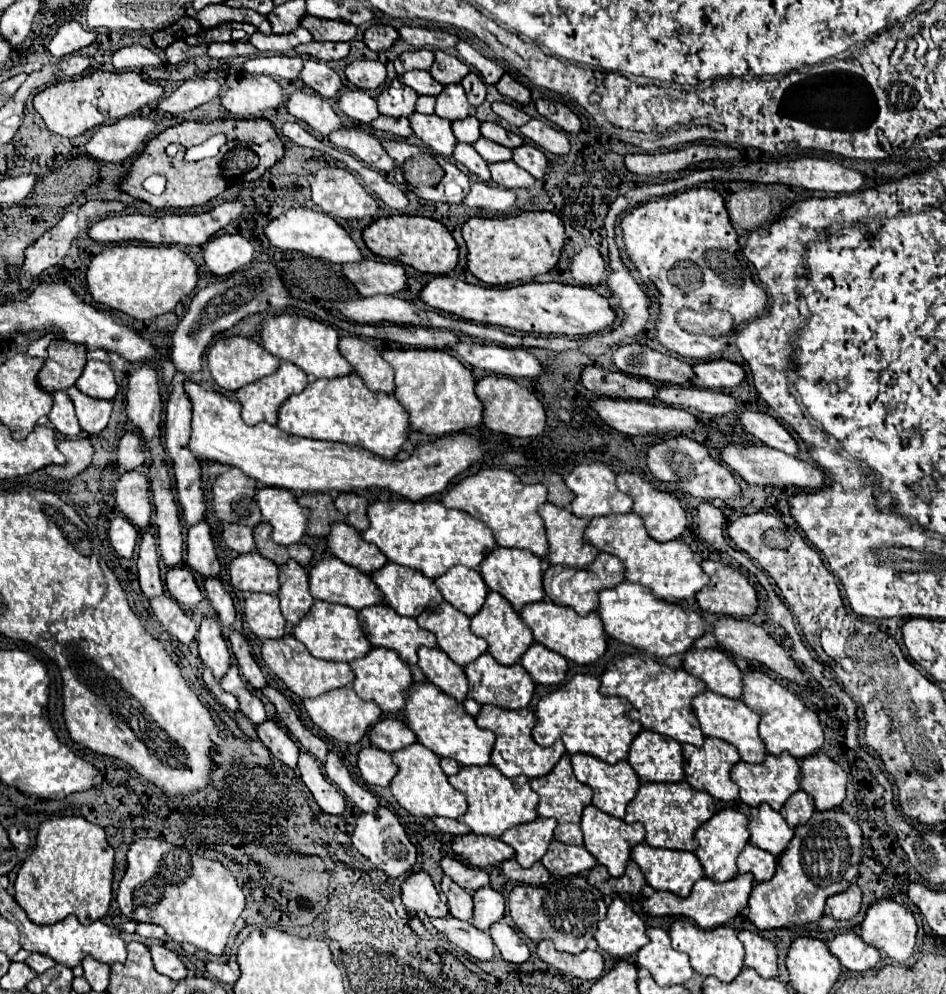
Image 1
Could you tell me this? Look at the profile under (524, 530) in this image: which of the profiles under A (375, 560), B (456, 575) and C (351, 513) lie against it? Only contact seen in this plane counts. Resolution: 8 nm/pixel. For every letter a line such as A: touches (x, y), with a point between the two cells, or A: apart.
A: apart
B: apart
C: apart

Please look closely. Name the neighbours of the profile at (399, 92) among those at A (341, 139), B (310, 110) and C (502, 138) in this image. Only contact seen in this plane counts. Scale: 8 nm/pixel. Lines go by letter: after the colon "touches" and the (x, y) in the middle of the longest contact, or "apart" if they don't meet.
A: apart
B: apart
C: apart

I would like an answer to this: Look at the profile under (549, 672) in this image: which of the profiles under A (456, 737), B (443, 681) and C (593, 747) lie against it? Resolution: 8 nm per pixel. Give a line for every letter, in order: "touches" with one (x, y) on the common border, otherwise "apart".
A: apart
B: apart
C: touches (560, 683)

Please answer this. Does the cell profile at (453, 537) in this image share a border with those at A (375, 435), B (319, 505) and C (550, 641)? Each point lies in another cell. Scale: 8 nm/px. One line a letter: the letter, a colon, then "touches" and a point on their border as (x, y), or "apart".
A: apart
B: apart
C: apart

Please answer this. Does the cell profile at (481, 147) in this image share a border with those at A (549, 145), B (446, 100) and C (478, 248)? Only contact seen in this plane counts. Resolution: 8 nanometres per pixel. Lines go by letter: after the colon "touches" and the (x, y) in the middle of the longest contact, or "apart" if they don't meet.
A: apart
B: apart
C: apart

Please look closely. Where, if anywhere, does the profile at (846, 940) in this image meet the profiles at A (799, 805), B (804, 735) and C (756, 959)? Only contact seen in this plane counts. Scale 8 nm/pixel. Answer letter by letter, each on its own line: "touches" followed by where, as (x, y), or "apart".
A: apart
B: apart
C: apart

